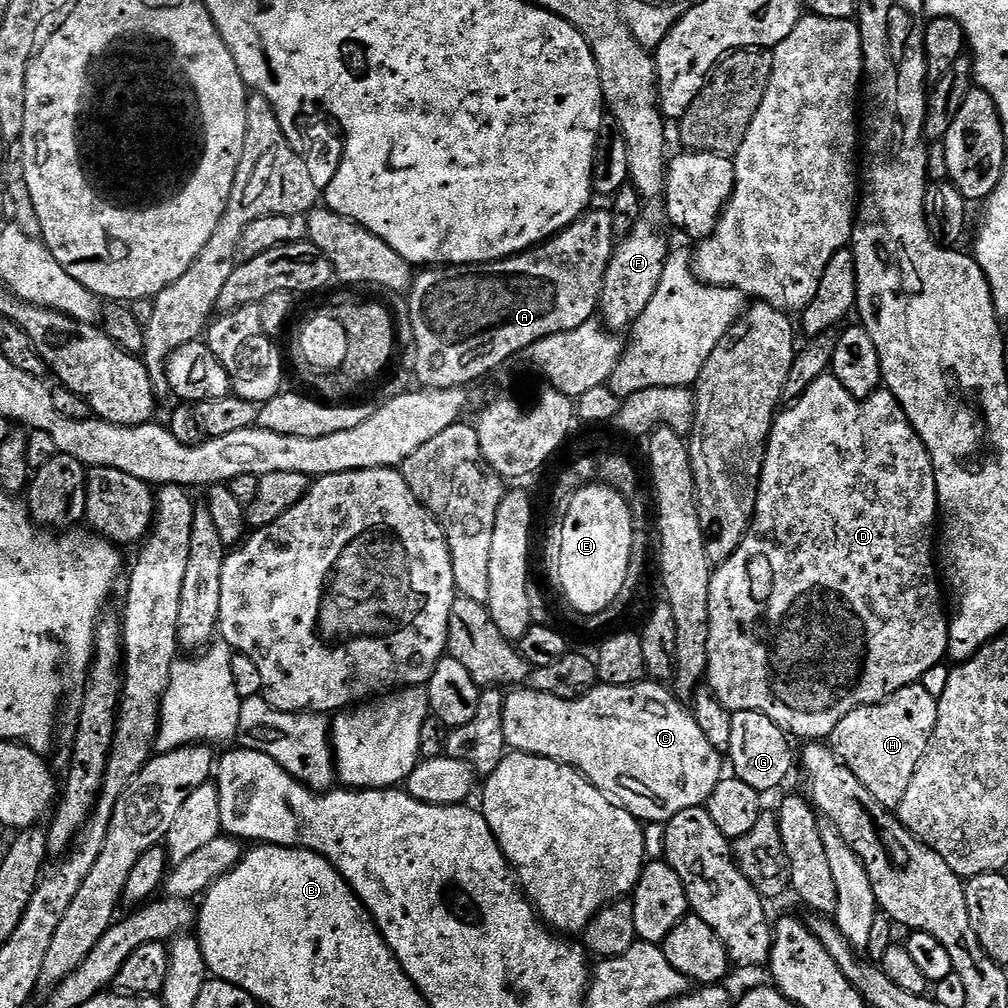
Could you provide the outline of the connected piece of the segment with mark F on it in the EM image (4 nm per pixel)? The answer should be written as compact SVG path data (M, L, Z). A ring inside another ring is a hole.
M647 222L637 224L632 233L613 247L598 309L599 315L604 315L603 323L609 329L627 329L642 314L642 310L650 306L650 298L654 298L654 290L658 290L658 282L662 278L669 251L670 245Z

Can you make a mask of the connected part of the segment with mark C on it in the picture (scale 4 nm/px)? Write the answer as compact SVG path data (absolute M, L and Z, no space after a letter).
M641 682L630 686L600 684L577 700L554 698L554 694L542 694L524 686L505 695L502 730L509 749L569 764L595 788L611 796L620 807L635 816L637 821L667 822L682 810L707 805L710 794L714 794L714 786L718 786L726 772L721 749L708 741L696 717L679 702L660 682Z

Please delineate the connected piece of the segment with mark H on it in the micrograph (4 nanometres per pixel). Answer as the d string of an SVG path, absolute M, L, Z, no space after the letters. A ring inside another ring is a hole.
M917 682L898 690L887 700L855 708L834 726L830 747L840 761L878 798L881 806L899 809L914 770L928 749L928 739L938 722L938 699L923 683Z

